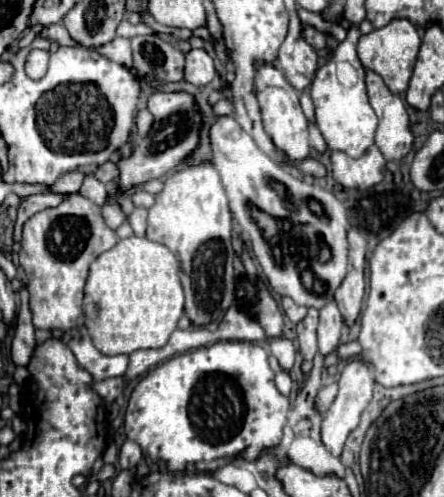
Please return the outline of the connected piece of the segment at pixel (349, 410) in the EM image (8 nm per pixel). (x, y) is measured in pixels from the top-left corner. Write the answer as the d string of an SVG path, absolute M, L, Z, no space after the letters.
M352 361L348 363L338 379L338 395L332 403L332 407L328 409L328 413L324 415L322 421L322 429L320 429L320 437L322 437L322 445L326 447L326 451L330 451L336 459L340 459L344 443L348 439L348 435L360 425L360 415L362 411L368 407L368 403L372 401L372 389L374 389L374 377L372 371L366 363L362 361Z

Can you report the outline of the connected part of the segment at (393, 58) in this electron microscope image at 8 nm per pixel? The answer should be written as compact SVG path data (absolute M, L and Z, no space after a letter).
M394 19L382 29L374 29L368 35L360 35L358 59L366 69L378 73L392 93L404 93L412 77L412 67L414 67L418 49L420 49L420 35L416 27L408 19Z

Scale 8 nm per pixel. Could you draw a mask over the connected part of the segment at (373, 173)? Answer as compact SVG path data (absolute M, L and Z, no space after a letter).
M372 145L362 157L352 159L342 151L332 151L332 175L334 179L352 189L368 189L382 181L384 177L384 165L382 153L376 145Z

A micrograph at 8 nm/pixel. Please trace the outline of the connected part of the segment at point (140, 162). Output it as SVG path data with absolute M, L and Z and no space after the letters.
M152 93L148 97L148 111L154 115L152 129L140 143L132 149L130 157L120 159L118 165L118 177L114 181L114 187L108 191L108 201L102 205L102 217L110 229L118 229L126 215L120 205L120 195L124 195L130 189L140 189L144 183L152 179L160 179L166 171L180 165L198 145L198 131L200 131L200 111L192 101L192 95L188 93Z

